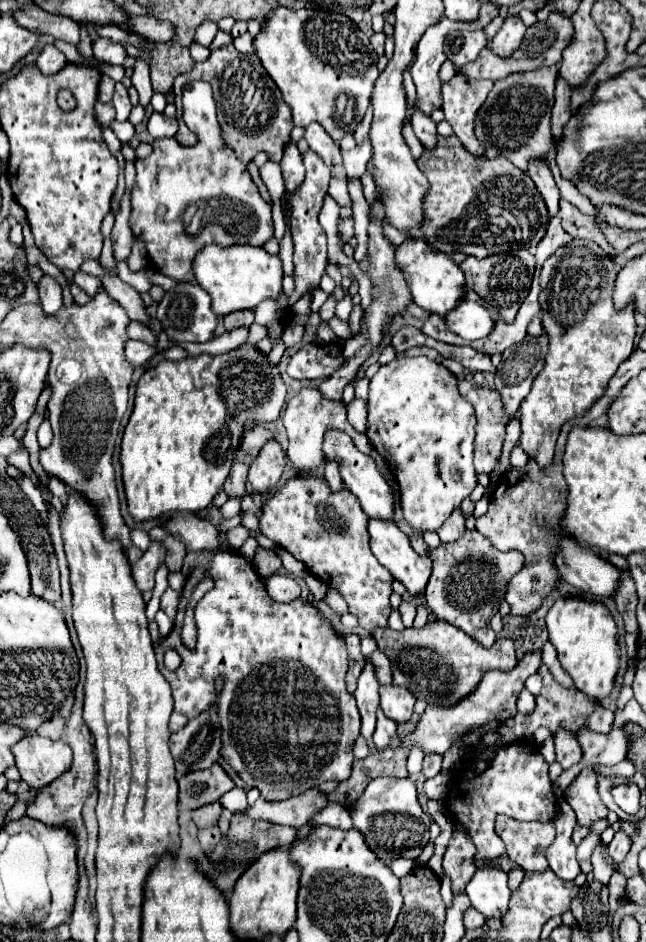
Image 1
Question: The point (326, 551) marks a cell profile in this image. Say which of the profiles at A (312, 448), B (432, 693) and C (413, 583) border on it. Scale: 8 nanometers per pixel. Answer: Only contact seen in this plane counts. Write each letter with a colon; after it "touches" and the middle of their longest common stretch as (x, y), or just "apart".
A: touches (305, 471)
B: touches (379, 627)
C: touches (374, 555)

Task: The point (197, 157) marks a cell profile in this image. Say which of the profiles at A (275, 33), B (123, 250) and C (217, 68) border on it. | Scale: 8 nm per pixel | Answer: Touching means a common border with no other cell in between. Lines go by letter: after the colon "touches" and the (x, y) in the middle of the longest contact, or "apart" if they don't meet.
A: apart
B: touches (129, 215)
C: touches (231, 148)

